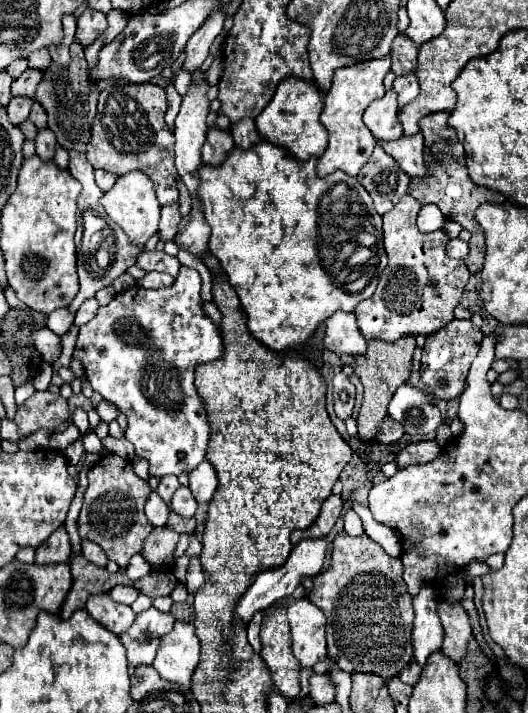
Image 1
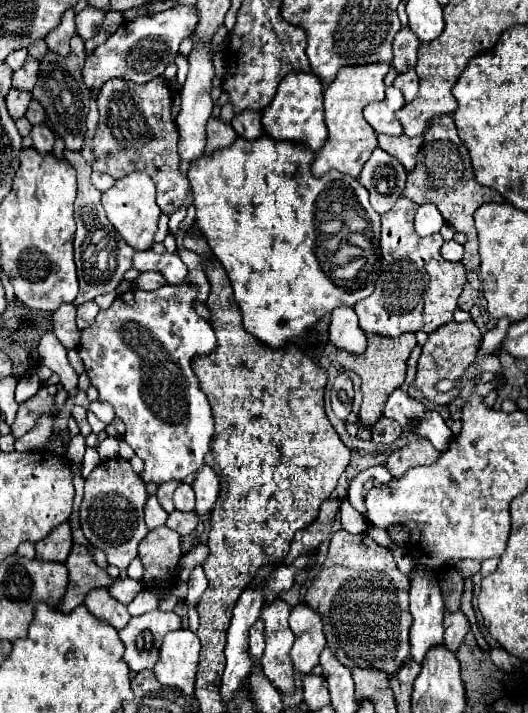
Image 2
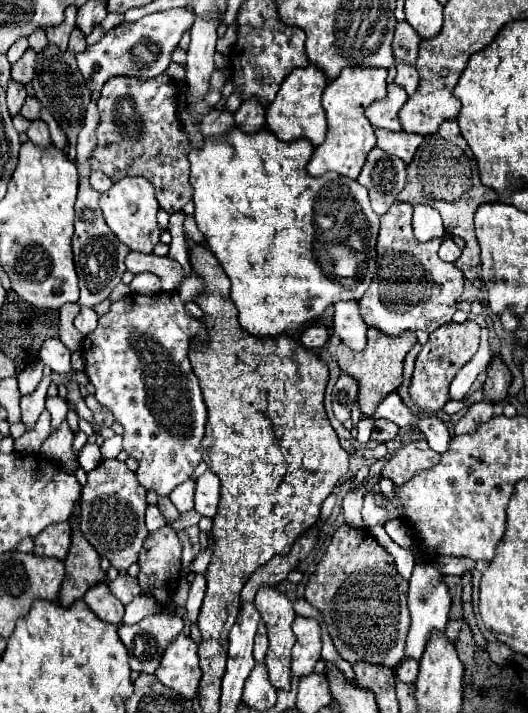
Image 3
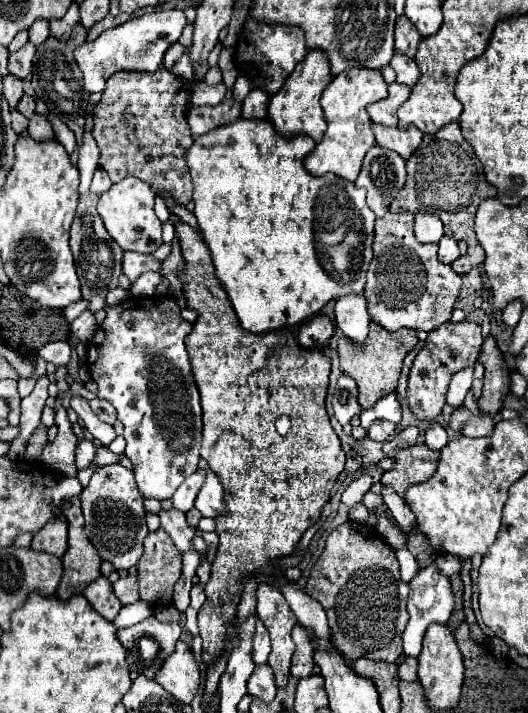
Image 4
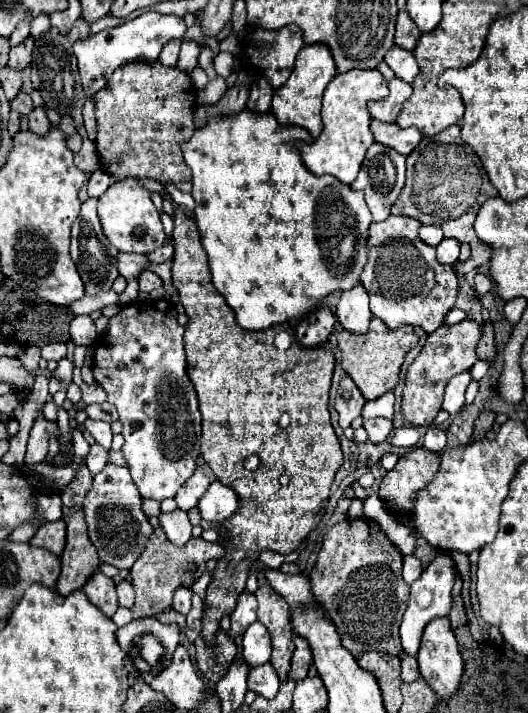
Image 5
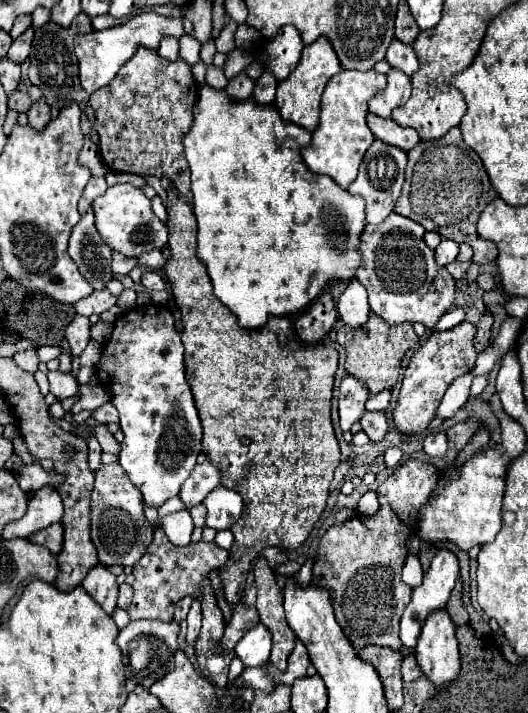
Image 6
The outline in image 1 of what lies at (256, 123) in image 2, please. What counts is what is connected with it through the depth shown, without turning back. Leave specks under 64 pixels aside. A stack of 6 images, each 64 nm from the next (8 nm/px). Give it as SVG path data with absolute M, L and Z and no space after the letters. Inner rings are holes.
M242 118L240 122L232 124L230 128L236 146L240 148L250 148L252 144L260 142L260 134L256 132L256 120L254 118Z

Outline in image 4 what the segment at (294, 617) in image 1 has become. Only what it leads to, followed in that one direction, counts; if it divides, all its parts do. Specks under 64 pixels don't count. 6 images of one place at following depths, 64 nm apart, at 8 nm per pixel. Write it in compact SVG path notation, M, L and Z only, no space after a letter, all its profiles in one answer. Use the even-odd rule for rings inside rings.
M296 624L292 630L292 640L296 644L294 662L292 662L292 676L294 678L308 678L314 668L314 646L308 636L308 628Z

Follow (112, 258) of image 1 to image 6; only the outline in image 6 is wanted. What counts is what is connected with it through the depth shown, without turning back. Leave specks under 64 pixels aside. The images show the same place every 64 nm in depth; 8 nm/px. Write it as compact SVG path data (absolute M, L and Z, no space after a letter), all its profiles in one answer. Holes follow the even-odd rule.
M92 210L72 228L68 252L78 264L80 272L88 276L88 282L94 290L102 290L106 282L112 280L112 270L108 270L108 260L112 250L100 240L100 234L94 228Z

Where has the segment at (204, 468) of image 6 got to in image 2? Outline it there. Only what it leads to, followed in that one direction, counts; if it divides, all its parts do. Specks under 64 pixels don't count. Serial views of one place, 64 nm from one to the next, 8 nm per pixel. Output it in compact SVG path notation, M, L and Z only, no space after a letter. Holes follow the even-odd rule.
M180 484L174 492L174 506L180 512L192 512L194 510L194 492L190 484Z

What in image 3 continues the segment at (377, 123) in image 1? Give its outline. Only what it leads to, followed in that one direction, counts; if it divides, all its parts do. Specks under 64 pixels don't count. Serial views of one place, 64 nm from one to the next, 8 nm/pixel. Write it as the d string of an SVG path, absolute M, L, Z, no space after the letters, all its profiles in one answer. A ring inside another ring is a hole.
M388 84L388 96L380 102L374 102L366 108L366 118L372 122L372 126L386 128L386 130L400 130L398 122L398 110L406 104L408 94L404 88L398 88L396 84Z

